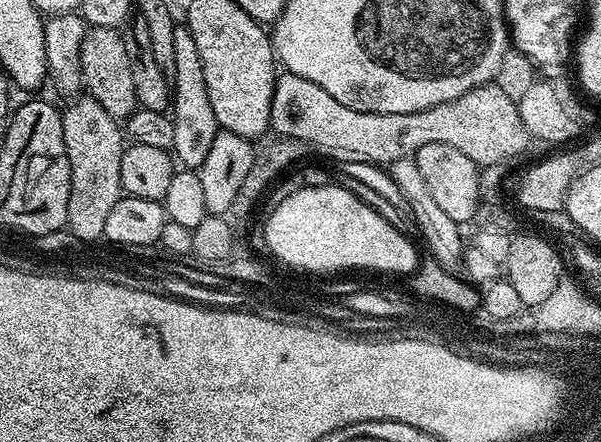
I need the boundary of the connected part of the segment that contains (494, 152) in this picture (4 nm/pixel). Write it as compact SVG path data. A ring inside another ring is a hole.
M284 72L276 79L274 96L270 104L271 129L277 130L281 139L292 139L304 142L313 151L321 150L328 158L337 158L337 163L350 161L371 162L376 166L387 167L394 160L415 155L422 144L450 144L450 148L458 148L458 152L466 152L470 160L483 168L499 162L512 162L527 148L530 143L528 130L522 124L520 107L515 97L511 98L497 84L479 86L449 102L438 104L434 108L426 108L422 112L409 114L376 114L370 112L354 112L354 108L346 108L326 92L326 88L318 88L311 80L302 80L302 76Z

